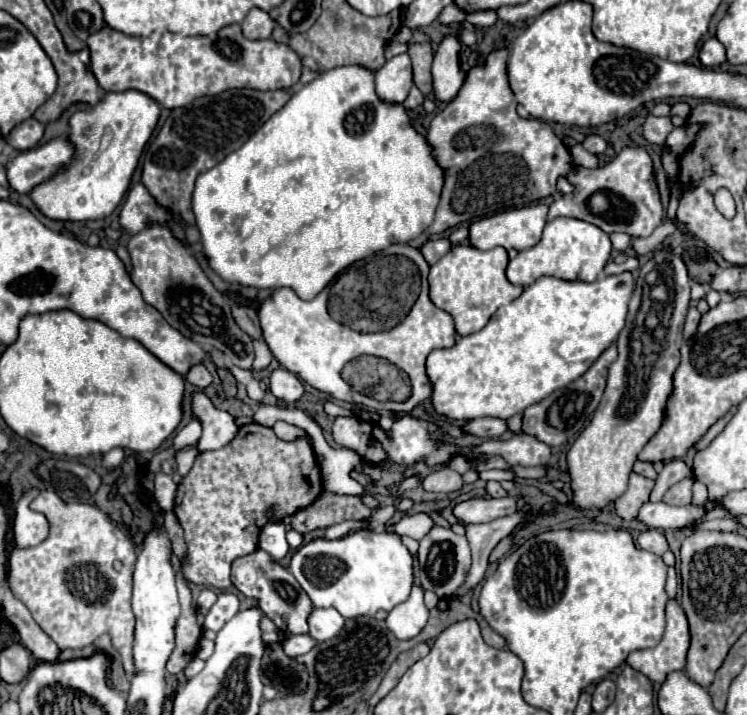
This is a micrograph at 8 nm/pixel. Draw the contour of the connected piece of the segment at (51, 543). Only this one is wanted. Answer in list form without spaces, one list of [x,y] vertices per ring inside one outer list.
[[[43,490],[43,492],[31,502],[31,510],[37,510],[37,512],[41,512],[41,514],[47,516],[47,520],[49,520],[49,536],[47,536],[39,546],[35,546],[35,548],[23,548],[23,550],[17,550],[17,548],[15,548],[15,550],[11,552],[11,558],[9,558],[9,560],[11,560],[9,580],[11,580],[11,590],[13,590],[13,594],[29,608],[33,620],[37,620],[37,624],[41,626],[41,630],[43,630],[49,638],[53,638],[53,642],[55,642],[61,650],[65,650],[65,648],[85,648],[85,646],[93,644],[101,634],[109,632],[109,634],[113,636],[115,648],[121,652],[125,672],[127,672],[127,676],[131,678],[131,676],[133,676],[133,628],[135,628],[135,616],[133,616],[133,610],[131,610],[131,580],[133,580],[133,566],[135,566],[135,548],[133,548],[129,536],[127,536],[125,532],[121,532],[121,530],[113,524],[113,520],[109,518],[109,514],[101,512],[101,508],[97,508],[97,506],[93,506],[93,504],[85,504],[85,502],[65,502],[65,500],[61,500],[61,498],[59,498],[55,492],[51,492],[51,490]]]

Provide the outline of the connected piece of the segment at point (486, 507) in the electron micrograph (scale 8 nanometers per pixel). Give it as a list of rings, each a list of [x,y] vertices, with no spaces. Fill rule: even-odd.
[[[513,496],[505,498],[471,498],[459,502],[453,508],[453,516],[463,524],[483,524],[493,522],[497,518],[509,516],[517,510],[517,500]]]

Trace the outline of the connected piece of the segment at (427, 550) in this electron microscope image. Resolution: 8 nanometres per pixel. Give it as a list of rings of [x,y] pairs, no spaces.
[[[435,526],[421,542],[419,542],[419,584],[425,590],[433,590],[439,598],[453,596],[467,580],[471,568],[471,552],[465,536],[457,536],[449,528]]]

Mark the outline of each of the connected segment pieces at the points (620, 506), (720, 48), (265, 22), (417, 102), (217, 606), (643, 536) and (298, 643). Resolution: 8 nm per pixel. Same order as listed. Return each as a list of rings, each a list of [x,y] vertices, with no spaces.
[[[631,474],[629,478],[629,486],[627,486],[627,492],[615,502],[615,508],[617,508],[617,514],[631,522],[637,518],[639,514],[639,508],[649,500],[649,494],[653,490],[653,480],[645,478],[645,476],[639,476],[639,474]]]
[[[709,38],[699,50],[699,60],[705,68],[721,66],[725,62],[725,46],[717,38]]]
[[[253,8],[253,10],[245,16],[241,28],[243,28],[245,38],[249,38],[249,40],[269,38],[271,32],[273,32],[273,28],[275,28],[275,20],[269,16],[269,12],[265,12],[265,10],[261,10],[261,8]]]
[[[413,86],[403,106],[405,106],[407,110],[413,110],[413,108],[417,108],[417,106],[421,106],[421,104],[423,104],[423,100],[425,100],[425,96],[423,96],[423,94],[419,92],[419,88],[415,88],[415,86]]]
[[[231,592],[219,594],[217,602],[211,606],[211,610],[205,616],[203,628],[219,632],[223,628],[223,624],[229,622],[237,614],[237,610],[239,610],[239,598],[235,594],[231,594]]]
[[[643,530],[637,538],[637,544],[643,548],[643,550],[649,550],[653,554],[665,554],[667,552],[667,540],[665,536],[659,532],[659,530]]]
[[[301,634],[301,636],[285,636],[285,638],[281,640],[281,646],[283,646],[283,650],[285,650],[287,656],[295,658],[295,656],[299,656],[299,654],[309,652],[309,650],[315,646],[315,640],[309,638],[307,634]]]

